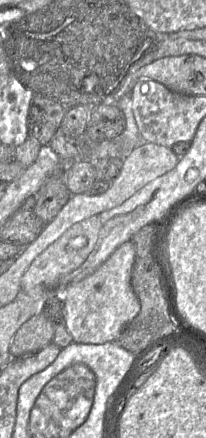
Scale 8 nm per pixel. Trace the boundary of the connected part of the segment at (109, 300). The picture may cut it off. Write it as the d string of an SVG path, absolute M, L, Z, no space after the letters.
M126 241L93 273L65 288L62 294L64 322L73 342L114 342L139 314L140 302L131 285L134 264L135 245L132 241Z

